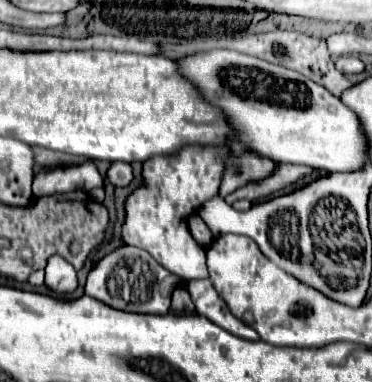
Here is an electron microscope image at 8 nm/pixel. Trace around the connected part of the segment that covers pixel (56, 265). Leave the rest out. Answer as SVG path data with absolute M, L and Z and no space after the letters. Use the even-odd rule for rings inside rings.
M51 256L45 268L45 284L63 294L73 292L77 288L77 272L65 258Z

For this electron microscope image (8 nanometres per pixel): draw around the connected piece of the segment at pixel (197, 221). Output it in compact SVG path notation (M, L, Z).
M195 214L195 216L189 218L189 230L193 232L193 238L195 238L201 246L209 246L209 244L211 244L213 234L211 234L211 230L207 228L207 224L201 220L199 214Z

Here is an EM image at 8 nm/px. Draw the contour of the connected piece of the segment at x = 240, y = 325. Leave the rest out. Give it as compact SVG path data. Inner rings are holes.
M209 278L205 280L189 280L185 282L185 288L189 290L195 310L201 316L207 316L211 322L215 322L217 326L221 326L223 330L245 338L245 340L259 340L259 334L247 326L245 322L241 322L239 318L235 318L229 308L225 306L225 302L217 296L213 284L209 282Z

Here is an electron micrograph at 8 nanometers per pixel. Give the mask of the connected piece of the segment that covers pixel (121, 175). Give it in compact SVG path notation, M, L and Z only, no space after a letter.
M113 162L111 168L107 170L107 180L113 186L127 186L133 180L131 164L127 164L127 162Z

